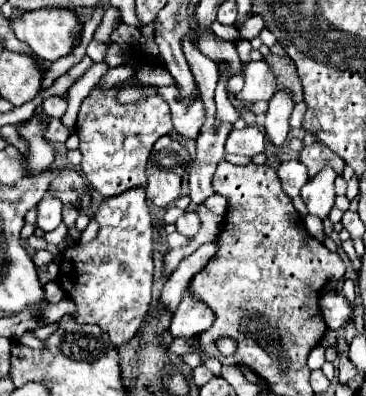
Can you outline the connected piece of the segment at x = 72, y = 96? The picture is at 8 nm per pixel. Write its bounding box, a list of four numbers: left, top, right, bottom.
[61,61,109,128]

